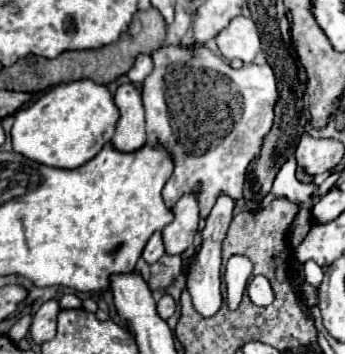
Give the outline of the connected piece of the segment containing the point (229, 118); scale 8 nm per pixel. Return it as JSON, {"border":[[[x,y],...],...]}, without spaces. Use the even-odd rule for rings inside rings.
{"border":[[[181,44],[161,46],[151,52],[153,72],[143,82],[143,106],[147,120],[147,144],[163,144],[175,156],[175,170],[163,188],[163,198],[169,208],[187,192],[199,192],[201,218],[207,218],[215,200],[221,194],[239,200],[243,196],[243,182],[249,162],[259,154],[263,136],[273,124],[273,106],[279,98],[277,80],[269,64],[245,64],[243,68],[231,68],[221,56],[207,46],[191,48]]]}

